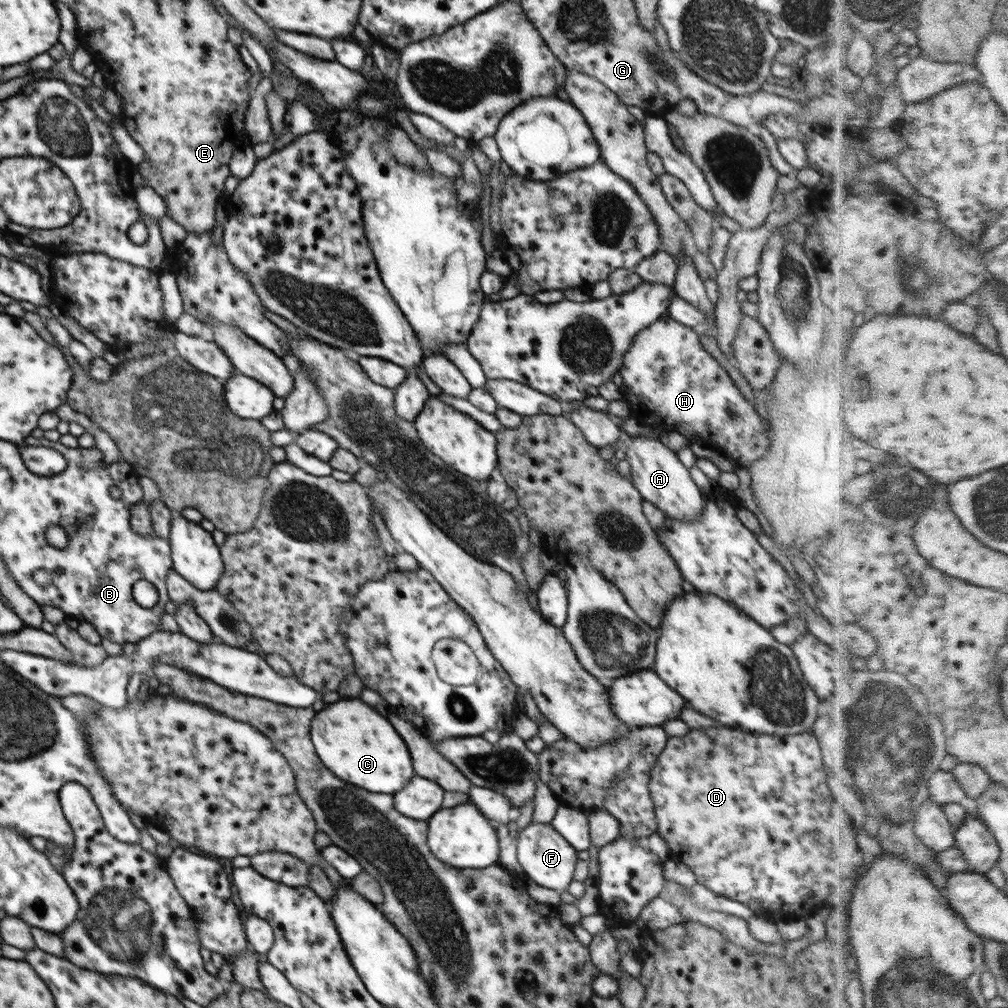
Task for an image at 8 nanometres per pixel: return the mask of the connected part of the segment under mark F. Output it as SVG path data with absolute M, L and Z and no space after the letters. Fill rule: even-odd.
M530 823L517 835L518 850L516 856L527 878L544 888L564 891L574 878L574 866L578 860L577 851L565 838L556 832L551 823Z

